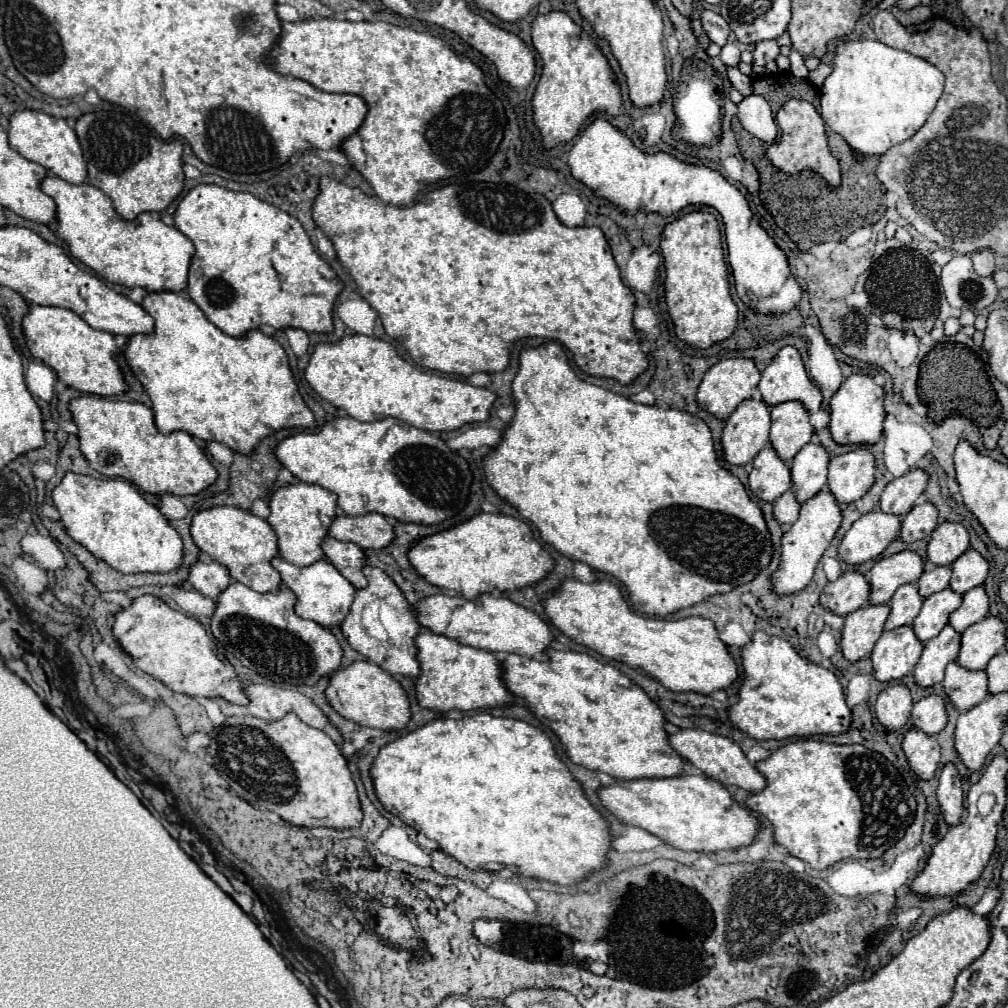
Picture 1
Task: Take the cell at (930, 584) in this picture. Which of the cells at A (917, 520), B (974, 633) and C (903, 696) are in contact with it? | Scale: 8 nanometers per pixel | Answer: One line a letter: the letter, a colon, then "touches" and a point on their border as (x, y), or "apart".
A: apart
B: apart
C: apart

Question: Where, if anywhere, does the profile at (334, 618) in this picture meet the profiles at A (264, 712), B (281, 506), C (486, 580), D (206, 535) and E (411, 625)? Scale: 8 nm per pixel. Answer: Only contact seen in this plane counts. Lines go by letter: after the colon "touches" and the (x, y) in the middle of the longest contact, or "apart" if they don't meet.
A: apart
B: touches (299, 565)
C: apart
D: touches (276, 569)
E: touches (349, 608)

